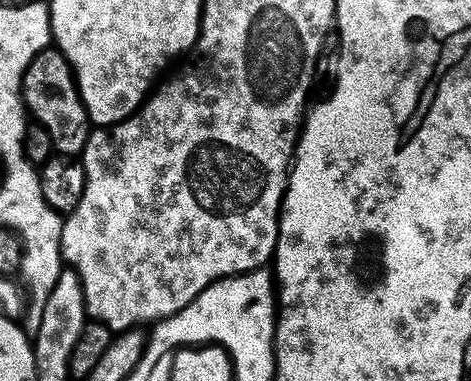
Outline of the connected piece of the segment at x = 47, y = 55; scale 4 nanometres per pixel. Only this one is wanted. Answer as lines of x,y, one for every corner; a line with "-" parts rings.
46,46
36,53
22,73
22,101
33,122
48,129
48,137
52,137
52,145
59,156
81,156
92,130
90,114
78,92
78,83
74,80
70,62
57,46

